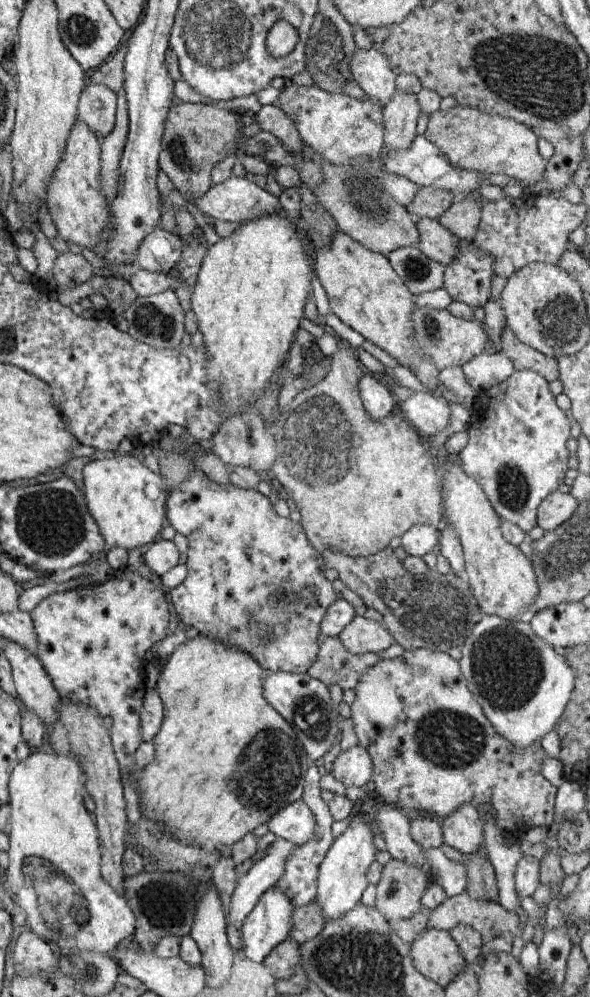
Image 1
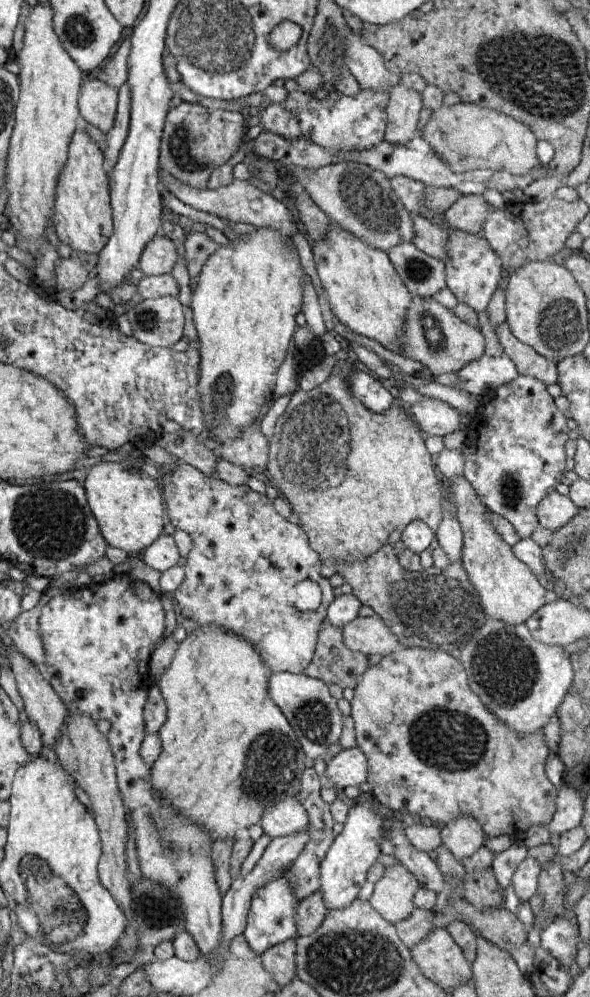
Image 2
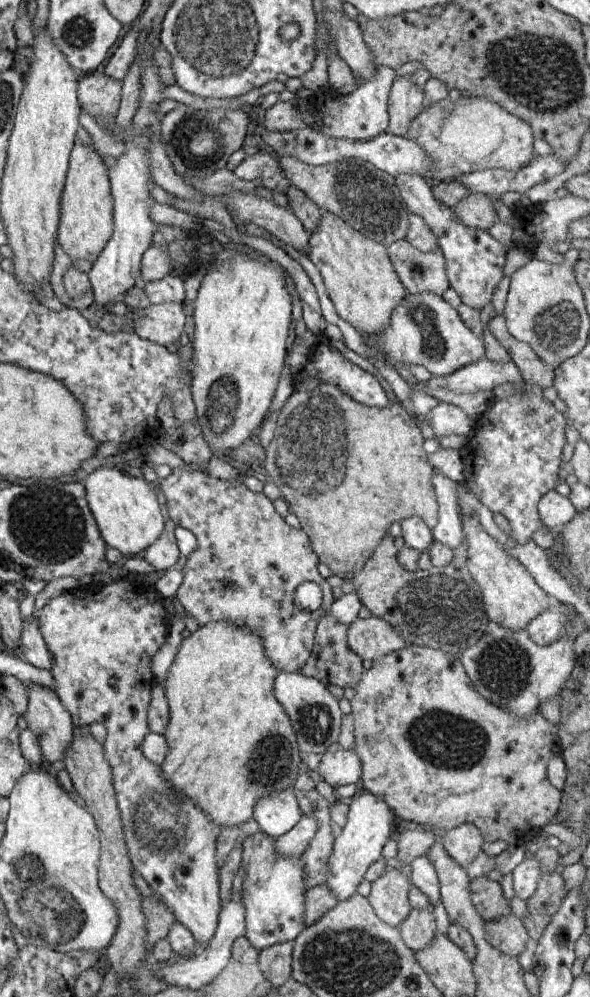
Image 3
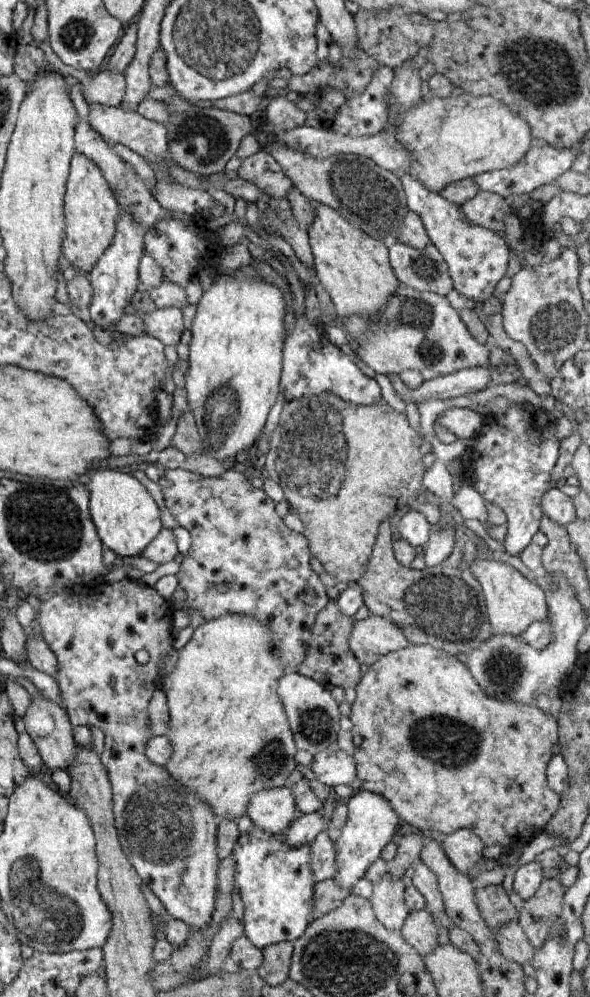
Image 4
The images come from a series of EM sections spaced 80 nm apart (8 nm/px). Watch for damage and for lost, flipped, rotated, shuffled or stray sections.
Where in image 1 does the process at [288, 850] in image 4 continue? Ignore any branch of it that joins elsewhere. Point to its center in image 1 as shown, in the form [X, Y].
[271, 921]

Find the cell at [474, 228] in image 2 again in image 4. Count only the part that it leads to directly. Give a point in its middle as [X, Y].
[488, 210]

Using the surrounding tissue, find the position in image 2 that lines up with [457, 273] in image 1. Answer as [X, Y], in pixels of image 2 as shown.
[457, 273]

